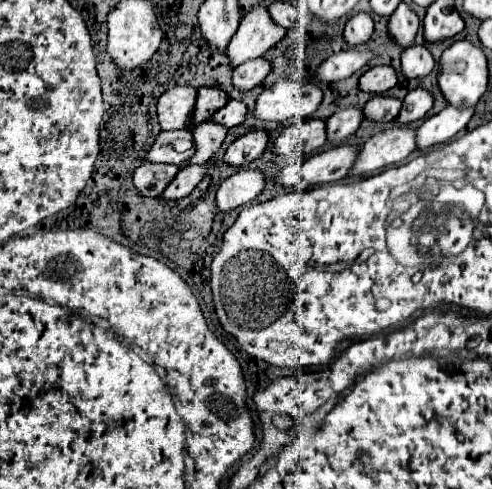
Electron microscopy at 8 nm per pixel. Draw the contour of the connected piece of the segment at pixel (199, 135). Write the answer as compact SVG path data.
M206 121L204 125L198 125L192 131L192 135L194 135L196 153L184 165L206 165L216 155L220 145L224 143L226 129L222 125L218 125L218 123Z

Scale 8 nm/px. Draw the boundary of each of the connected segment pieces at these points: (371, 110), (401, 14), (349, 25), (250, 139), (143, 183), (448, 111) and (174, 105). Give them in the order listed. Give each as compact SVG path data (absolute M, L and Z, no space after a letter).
M372 97L366 105L364 105L364 117L370 121L394 121L396 115L402 109L402 101L394 99L394 97Z
M400 3L396 13L388 21L388 35L400 49L408 49L414 45L414 37L418 31L418 17L414 11L408 9L408 5Z
M358 13L358 15L350 17L346 21L346 27L344 27L346 45L358 47L358 45L368 43L368 39L372 37L372 31L374 31L374 23L372 23L372 17L368 13Z
M252 131L252 133L246 133L244 137L236 139L228 149L226 149L226 155L224 155L224 163L228 165L234 165L234 167L244 167L248 165L250 161L258 159L264 149L268 145L268 135L266 131Z
M142 163L132 177L134 189L142 197L160 197L168 183L176 177L176 165L156 165L156 163Z
M444 107L438 115L426 119L416 129L416 149L426 151L434 145L446 143L448 139L452 139L458 131L462 131L466 127L472 113L474 113L474 109Z
M172 87L158 99L158 121L164 131L184 129L194 109L196 89L194 87Z

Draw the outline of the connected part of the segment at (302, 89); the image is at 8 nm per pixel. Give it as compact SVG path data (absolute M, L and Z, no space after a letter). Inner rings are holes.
M280 79L272 87L264 89L264 93L260 93L252 115L260 121L274 121L274 123L292 121L300 125L302 121L312 117L312 113L318 109L320 103L322 103L322 89L318 85L312 83L302 85Z

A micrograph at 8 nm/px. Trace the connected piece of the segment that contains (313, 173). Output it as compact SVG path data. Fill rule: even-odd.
M336 147L304 161L302 177L308 185L324 185L342 181L356 161L356 147Z

